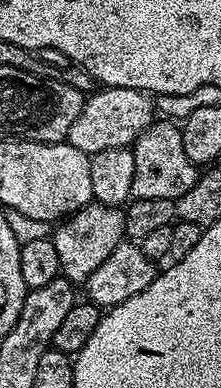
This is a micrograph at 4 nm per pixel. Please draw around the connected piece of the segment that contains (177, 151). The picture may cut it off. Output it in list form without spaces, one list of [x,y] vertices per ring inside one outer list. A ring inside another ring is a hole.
[[[159,118],[137,139],[131,148],[133,154],[133,186],[132,197],[136,200],[145,198],[165,198],[177,201],[185,190],[190,190],[195,184],[197,165],[185,154],[183,133],[174,123]]]

